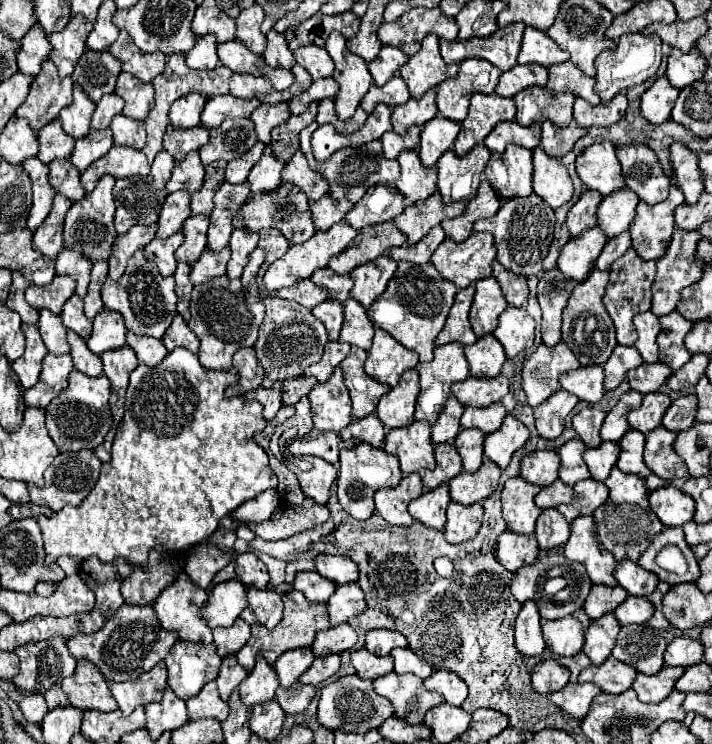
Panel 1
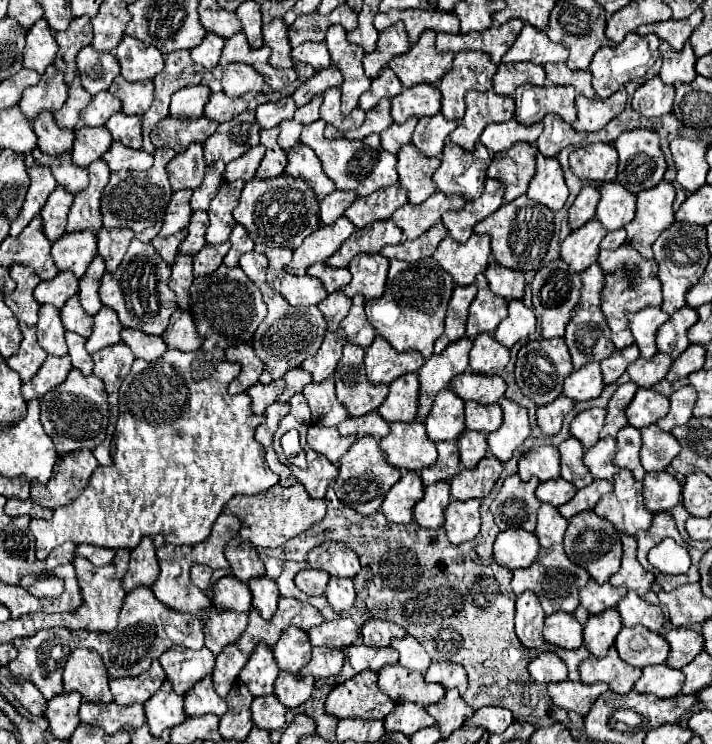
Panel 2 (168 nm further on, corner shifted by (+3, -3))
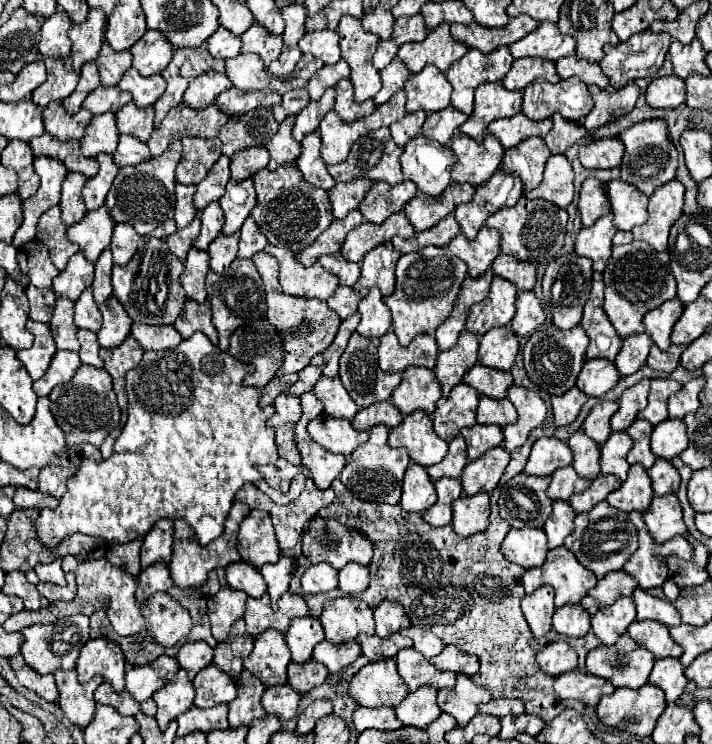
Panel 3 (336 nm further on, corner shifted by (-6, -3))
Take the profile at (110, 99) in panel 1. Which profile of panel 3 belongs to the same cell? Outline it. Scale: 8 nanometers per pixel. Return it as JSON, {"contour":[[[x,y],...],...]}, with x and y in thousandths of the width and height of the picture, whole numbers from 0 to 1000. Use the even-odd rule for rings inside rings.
{"contour":[[[142,114],[142,117],[133,117],[133,122],[128,122],[128,128],[122,128],[122,133],[117,136],[117,144],[122,149],[128,149],[131,155],[142,155],[150,149],[164,152],[181,136],[184,136],[184,125],[167,122],[167,117]]]}

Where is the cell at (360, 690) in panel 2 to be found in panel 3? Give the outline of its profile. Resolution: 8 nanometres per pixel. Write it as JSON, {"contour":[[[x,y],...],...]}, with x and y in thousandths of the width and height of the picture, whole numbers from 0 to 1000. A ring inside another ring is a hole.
{"contour":[[[555,886],[521,888],[507,897],[490,918],[490,931],[510,950],[555,950],[574,934],[572,918],[558,905]]]}

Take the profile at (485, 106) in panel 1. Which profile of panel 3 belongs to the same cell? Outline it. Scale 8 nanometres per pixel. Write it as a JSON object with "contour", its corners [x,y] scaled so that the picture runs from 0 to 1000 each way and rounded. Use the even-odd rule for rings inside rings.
{"contour":[[[678,112],[667,120],[664,155],[645,171],[647,179],[678,190],[684,168],[701,157],[721,157],[732,149],[732,122],[715,122],[704,112]]]}

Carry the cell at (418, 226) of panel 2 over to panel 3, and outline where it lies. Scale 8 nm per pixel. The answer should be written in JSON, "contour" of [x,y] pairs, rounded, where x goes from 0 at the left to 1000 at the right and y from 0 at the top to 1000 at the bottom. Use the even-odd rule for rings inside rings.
{"contour":[[[636,246],[631,249],[617,265],[603,265],[594,259],[586,259],[583,267],[577,267],[569,276],[569,286],[574,297],[580,300],[583,310],[597,310],[614,302],[622,292],[628,292],[642,276],[656,273],[667,259],[667,251],[659,246]]]}

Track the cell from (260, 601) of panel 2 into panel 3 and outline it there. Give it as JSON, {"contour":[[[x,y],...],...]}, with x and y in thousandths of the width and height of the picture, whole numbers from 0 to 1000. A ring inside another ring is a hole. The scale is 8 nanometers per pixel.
{"contour":[[[395,749],[389,757],[381,757],[375,762],[367,762],[367,773],[378,789],[378,800],[381,800],[381,810],[386,816],[389,805],[406,792],[406,781],[412,776],[414,767],[414,751],[412,749]]]}

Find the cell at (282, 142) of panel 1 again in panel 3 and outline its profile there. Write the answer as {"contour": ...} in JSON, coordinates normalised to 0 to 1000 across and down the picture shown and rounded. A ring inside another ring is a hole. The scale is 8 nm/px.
{"contour":[[[459,120],[451,133],[437,136],[437,138],[417,155],[417,163],[414,163],[414,171],[412,171],[412,187],[414,187],[414,190],[423,190],[431,179],[445,176],[451,160],[468,147],[468,138],[471,138],[471,120]]]}

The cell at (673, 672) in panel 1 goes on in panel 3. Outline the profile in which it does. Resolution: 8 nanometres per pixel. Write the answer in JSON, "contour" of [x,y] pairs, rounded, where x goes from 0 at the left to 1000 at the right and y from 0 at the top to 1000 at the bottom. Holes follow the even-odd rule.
{"contour":[[[923,886],[912,907],[912,918],[920,923],[928,923],[934,929],[937,945],[945,945],[956,937],[956,931],[962,929],[962,921],[968,918],[959,902],[962,897],[956,894],[954,886]]]}

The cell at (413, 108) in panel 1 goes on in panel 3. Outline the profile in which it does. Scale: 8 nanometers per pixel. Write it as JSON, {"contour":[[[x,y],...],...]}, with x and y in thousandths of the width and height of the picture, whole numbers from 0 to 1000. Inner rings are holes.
{"contour":[[[600,87],[588,98],[577,98],[569,112],[572,149],[608,152],[625,147],[633,136],[633,122],[636,117],[628,109],[625,98],[617,95],[611,87]]]}

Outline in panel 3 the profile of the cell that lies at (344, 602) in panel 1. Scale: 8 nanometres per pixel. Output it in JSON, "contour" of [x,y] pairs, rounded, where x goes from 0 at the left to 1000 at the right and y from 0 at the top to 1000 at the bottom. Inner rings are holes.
{"contour":[[[487,757],[476,767],[476,792],[485,800],[501,800],[518,789],[518,765],[504,757]]]}

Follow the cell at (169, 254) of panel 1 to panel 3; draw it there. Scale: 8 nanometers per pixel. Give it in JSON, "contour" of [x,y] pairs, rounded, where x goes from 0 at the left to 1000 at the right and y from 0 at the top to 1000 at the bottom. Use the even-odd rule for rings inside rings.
{"contour":[[[274,292],[274,294],[265,300],[265,305],[251,308],[251,310],[246,310],[243,316],[237,316],[237,319],[232,321],[235,329],[237,329],[237,335],[240,335],[254,351],[263,345],[263,337],[271,332],[274,319],[279,316],[279,305],[282,305],[282,297],[279,297],[279,292]]]}

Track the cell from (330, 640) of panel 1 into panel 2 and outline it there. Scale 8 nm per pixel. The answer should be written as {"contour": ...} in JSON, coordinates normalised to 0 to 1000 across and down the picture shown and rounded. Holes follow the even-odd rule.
{"contour":[[[478,829],[469,835],[455,835],[447,843],[438,843],[433,848],[435,864],[441,870],[463,870],[463,872],[480,872],[494,867],[503,859],[503,843],[494,832]]]}

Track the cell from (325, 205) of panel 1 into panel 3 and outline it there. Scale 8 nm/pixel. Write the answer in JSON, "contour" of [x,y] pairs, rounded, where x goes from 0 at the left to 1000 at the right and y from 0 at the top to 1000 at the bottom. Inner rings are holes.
{"contour":[[[493,241],[487,246],[473,246],[471,254],[462,257],[462,267],[468,273],[471,294],[482,294],[493,281],[504,278],[510,262],[521,254],[524,243],[518,241]]]}

